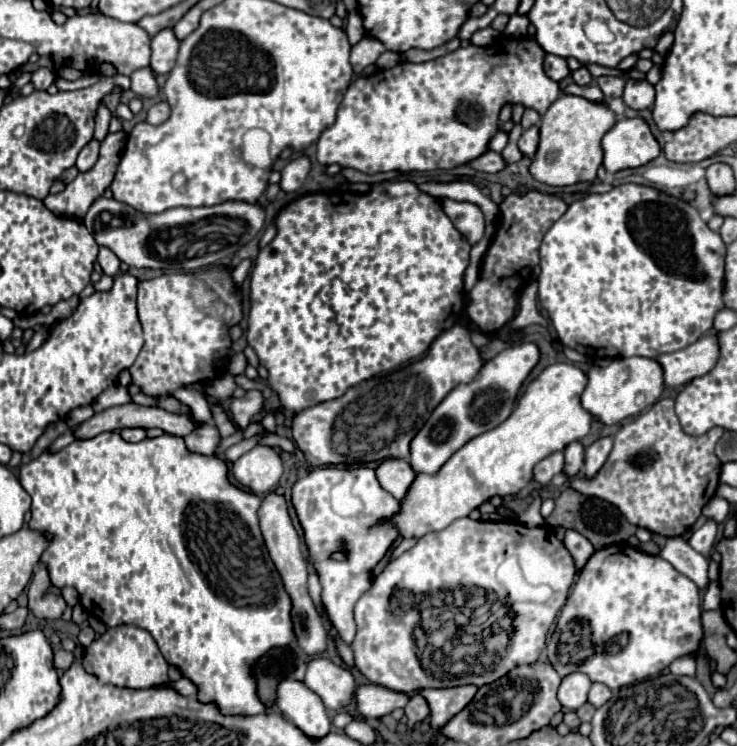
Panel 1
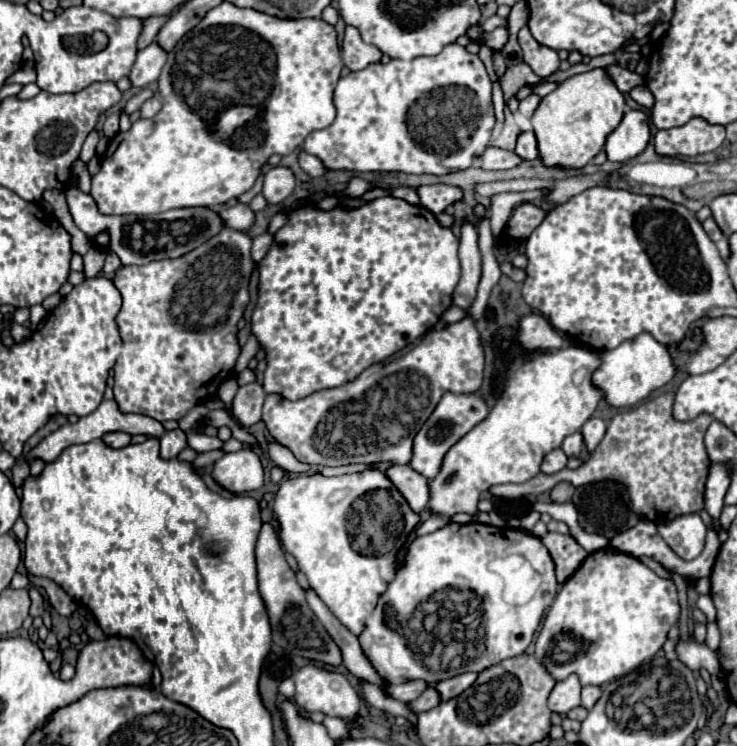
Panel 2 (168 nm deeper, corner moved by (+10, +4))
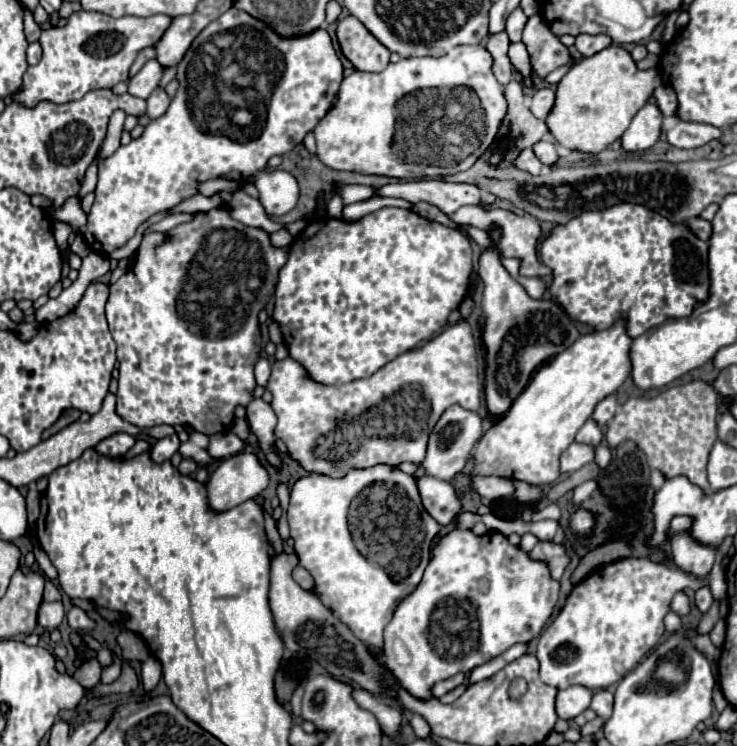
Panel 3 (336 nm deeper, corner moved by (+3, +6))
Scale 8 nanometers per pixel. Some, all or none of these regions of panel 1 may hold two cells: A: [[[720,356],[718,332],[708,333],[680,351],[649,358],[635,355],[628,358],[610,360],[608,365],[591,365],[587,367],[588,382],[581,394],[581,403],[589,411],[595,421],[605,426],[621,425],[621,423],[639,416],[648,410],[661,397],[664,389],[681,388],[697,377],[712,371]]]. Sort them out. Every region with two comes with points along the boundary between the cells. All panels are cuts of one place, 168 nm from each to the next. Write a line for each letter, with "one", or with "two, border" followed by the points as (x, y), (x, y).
A: two, border (656, 358), (662, 367), (663, 381), (666, 386)

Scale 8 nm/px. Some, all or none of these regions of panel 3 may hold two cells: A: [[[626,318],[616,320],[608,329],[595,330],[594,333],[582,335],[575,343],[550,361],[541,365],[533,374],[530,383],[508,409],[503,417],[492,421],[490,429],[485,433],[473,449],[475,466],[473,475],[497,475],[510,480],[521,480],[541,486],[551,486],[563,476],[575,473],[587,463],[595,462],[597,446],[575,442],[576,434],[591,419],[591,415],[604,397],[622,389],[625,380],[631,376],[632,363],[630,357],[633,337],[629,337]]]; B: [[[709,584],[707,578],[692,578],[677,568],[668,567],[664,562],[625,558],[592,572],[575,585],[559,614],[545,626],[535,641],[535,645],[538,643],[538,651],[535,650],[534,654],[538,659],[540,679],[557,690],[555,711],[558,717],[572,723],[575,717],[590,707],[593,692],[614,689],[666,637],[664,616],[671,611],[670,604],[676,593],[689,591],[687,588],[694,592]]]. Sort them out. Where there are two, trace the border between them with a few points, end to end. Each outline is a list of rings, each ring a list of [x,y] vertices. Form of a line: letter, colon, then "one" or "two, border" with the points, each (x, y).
A: two, border (574, 442), (559, 456), (559, 471), (562, 476)
B: two, border (557, 690), (572, 684), (582, 684), (593, 691)

